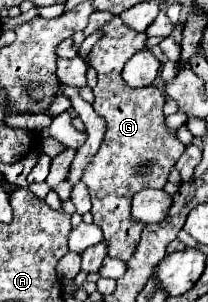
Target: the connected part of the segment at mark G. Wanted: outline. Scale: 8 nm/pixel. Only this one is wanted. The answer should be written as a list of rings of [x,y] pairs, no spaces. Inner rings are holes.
[[[114,16],[106,26],[102,26],[104,30],[104,36],[94,44],[94,48],[90,50],[88,54],[88,64],[96,68],[98,72],[98,84],[94,86],[94,110],[96,114],[100,114],[104,120],[106,120],[106,134],[102,138],[102,144],[98,148],[98,152],[94,154],[92,162],[86,166],[86,172],[82,176],[82,182],[88,186],[88,192],[90,192],[90,198],[92,198],[92,216],[94,216],[94,224],[102,228],[104,232],[104,240],[108,242],[108,256],[112,258],[120,258],[120,260],[128,260],[130,254],[134,252],[138,240],[140,240],[140,232],[144,228],[144,224],[140,222],[134,222],[132,216],[130,216],[130,202],[132,202],[132,196],[138,192],[138,190],[144,190],[144,188],[164,188],[166,184],[166,178],[172,170],[172,166],[176,164],[176,160],[180,158],[180,154],[184,152],[184,144],[176,138],[176,130],[170,130],[166,128],[164,124],[164,114],[162,114],[162,106],[164,106],[164,96],[162,92],[156,88],[156,86],[146,86],[146,88],[130,88],[126,84],[122,84],[122,68],[126,64],[128,58],[132,58],[136,52],[144,50],[144,44],[146,44],[146,34],[138,34],[136,30],[130,30],[120,16]],[[142,162],[152,162],[152,170],[150,174],[138,174],[136,168],[138,164]]]

